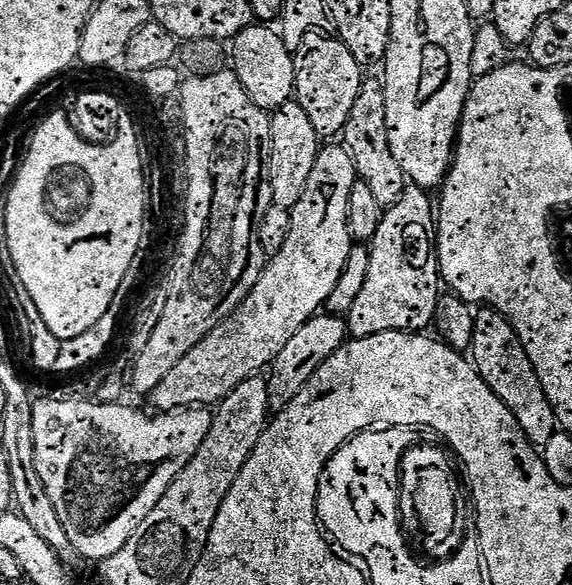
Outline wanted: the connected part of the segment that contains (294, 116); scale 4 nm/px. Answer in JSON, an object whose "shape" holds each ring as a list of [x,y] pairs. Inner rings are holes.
{"shape":[[[295,101],[285,103],[272,112],[269,124],[271,125],[273,145],[267,151],[269,154],[268,190],[273,198],[273,207],[276,210],[289,213],[299,201],[299,197],[303,197],[303,189],[307,189],[311,169],[315,169],[319,150],[319,136],[315,125],[311,125],[311,117],[307,117],[307,113],[303,113],[303,109]]]}

